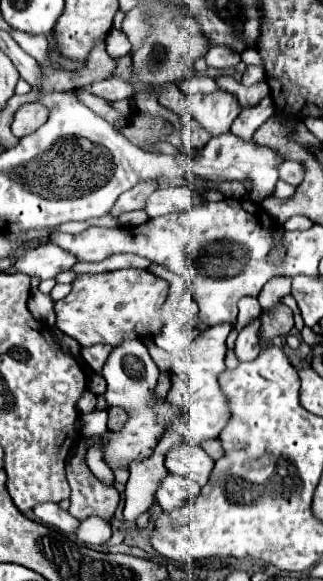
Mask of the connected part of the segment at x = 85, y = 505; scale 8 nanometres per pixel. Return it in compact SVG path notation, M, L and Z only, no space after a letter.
M81 441L67 459L67 481L71 487L69 513L79 521L95 515L109 523L119 505L119 493L115 487L105 487L93 477L93 473L87 469L85 453L87 443Z

